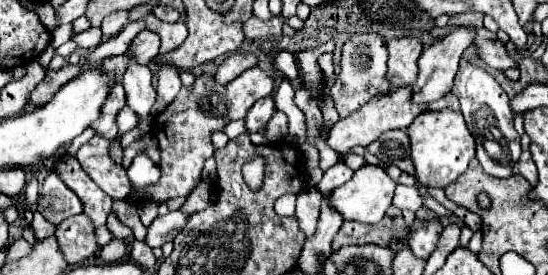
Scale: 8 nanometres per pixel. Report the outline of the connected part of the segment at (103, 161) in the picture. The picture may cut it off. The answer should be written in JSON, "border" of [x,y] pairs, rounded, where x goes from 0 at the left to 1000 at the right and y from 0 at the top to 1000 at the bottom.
{"border":[[[175,487],[142,545],[139,582],[204,727],[234,727],[241,713],[241,669],[234,655],[230,611],[212,596],[212,582],[201,567],[201,531],[204,509]]]}

